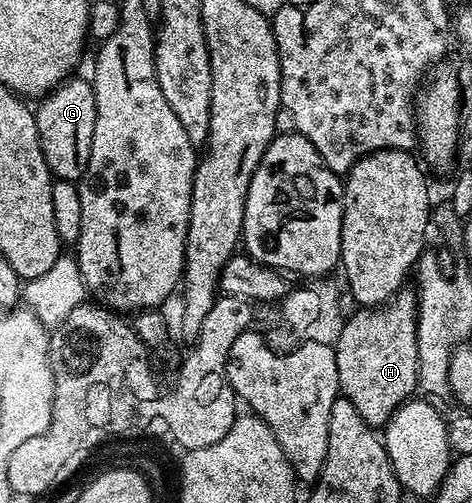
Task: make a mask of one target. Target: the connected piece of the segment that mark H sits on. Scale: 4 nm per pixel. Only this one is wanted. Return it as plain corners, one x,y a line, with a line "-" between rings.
399,290
397,296
384,305
359,309
345,320
334,344
339,392
375,427
385,426
418,386
418,302
417,294
408,290

